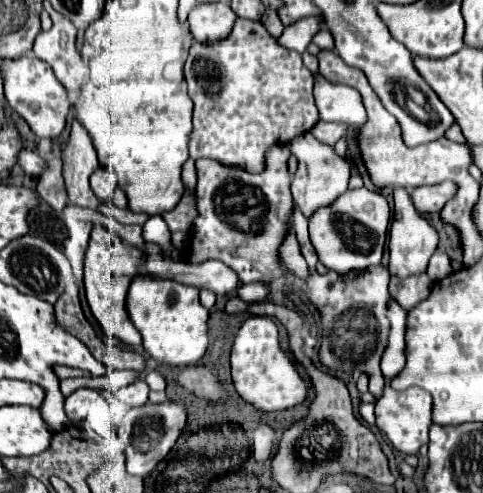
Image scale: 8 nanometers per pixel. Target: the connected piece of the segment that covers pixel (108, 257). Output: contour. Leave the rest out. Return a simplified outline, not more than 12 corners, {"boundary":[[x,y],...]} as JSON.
{"boundary":[[96,225],[84,257],[86,301],[102,331],[142,345],[126,313],[142,249]]}

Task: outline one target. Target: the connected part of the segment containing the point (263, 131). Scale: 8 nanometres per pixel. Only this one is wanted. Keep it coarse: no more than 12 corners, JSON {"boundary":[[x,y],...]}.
{"boundary":[[260,21],[194,43],[192,159],[262,173],[318,121],[314,75]]}

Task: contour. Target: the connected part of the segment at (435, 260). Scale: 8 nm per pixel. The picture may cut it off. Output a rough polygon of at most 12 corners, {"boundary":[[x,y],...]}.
{"boundary":[[439,250],[429,260],[430,279],[442,280],[453,269],[448,255]]}

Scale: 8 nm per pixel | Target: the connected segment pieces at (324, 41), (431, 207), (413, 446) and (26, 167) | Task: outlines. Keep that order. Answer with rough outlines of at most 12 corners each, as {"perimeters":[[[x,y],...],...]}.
{"perimeters":[[[322,29],[312,41],[323,50],[334,49],[328,29]],[[452,181],[410,191],[420,213],[440,211],[458,187]],[[386,387],[376,425],[398,451],[428,443],[432,397]],[[22,149],[16,165],[34,177],[40,177],[46,163],[34,151]]]}

